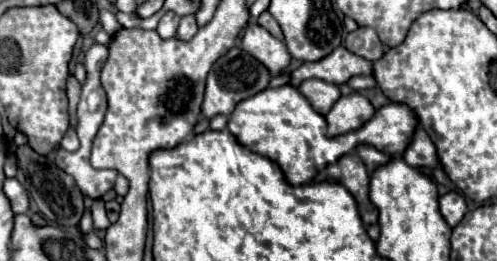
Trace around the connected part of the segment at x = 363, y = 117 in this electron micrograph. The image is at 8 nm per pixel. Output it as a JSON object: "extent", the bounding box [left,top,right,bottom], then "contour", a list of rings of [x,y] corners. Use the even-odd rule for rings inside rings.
{"extent":[325,93,375,137],"contour":[[[359,93],[343,95],[325,117],[329,125],[327,137],[337,137],[337,135],[357,131],[373,117],[373,113],[375,113],[373,105],[363,95]]]}

